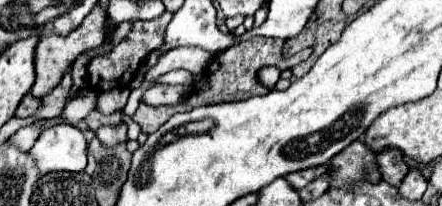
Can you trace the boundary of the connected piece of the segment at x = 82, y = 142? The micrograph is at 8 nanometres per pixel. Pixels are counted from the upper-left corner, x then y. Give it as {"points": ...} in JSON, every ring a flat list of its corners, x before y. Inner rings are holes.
{"points":[[55,124,45,130,41,130,39,138,35,140,29,154,35,158,35,166,41,174,47,172,81,172,87,166,87,140,83,138,81,130,71,124]]}

